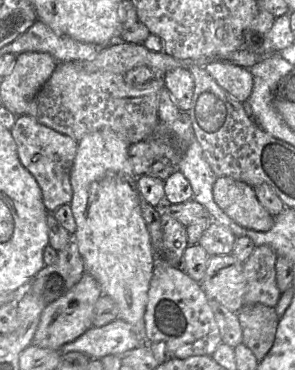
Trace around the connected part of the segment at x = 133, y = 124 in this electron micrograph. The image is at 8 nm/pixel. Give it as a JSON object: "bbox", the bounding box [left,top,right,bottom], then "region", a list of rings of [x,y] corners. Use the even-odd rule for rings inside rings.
{"bbox":[25,62,164,144],"region":[[[58,62],[25,114],[76,141],[80,141],[88,133],[111,129],[128,143],[135,144],[147,139],[157,127],[158,97],[164,87],[162,76],[131,86],[125,82],[123,74],[89,73],[77,67],[74,62]]]}

